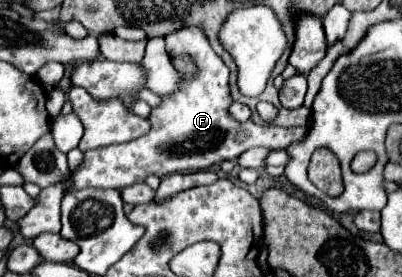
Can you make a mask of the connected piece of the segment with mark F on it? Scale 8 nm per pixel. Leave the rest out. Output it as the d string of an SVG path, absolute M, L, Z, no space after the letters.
M187 27L165 37L165 49L169 57L189 55L195 63L195 77L185 79L179 73L179 89L161 95L161 105L151 109L151 131L141 139L91 149L85 153L81 165L71 173L75 189L123 189L135 183L143 183L145 177L165 177L181 171L201 171L223 161L237 161L241 153L255 147L267 147L271 151L285 151L293 143L301 143L307 135L307 127L277 127L255 125L253 121L237 123L229 113L229 69L221 57L211 49L201 29Z

